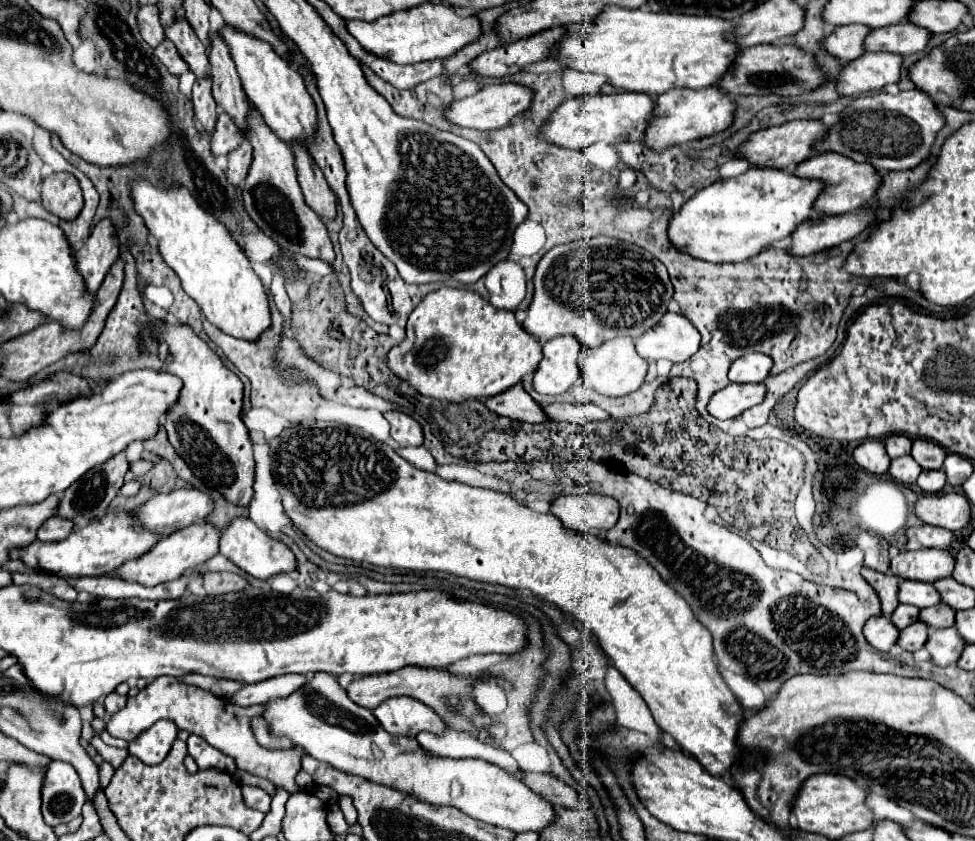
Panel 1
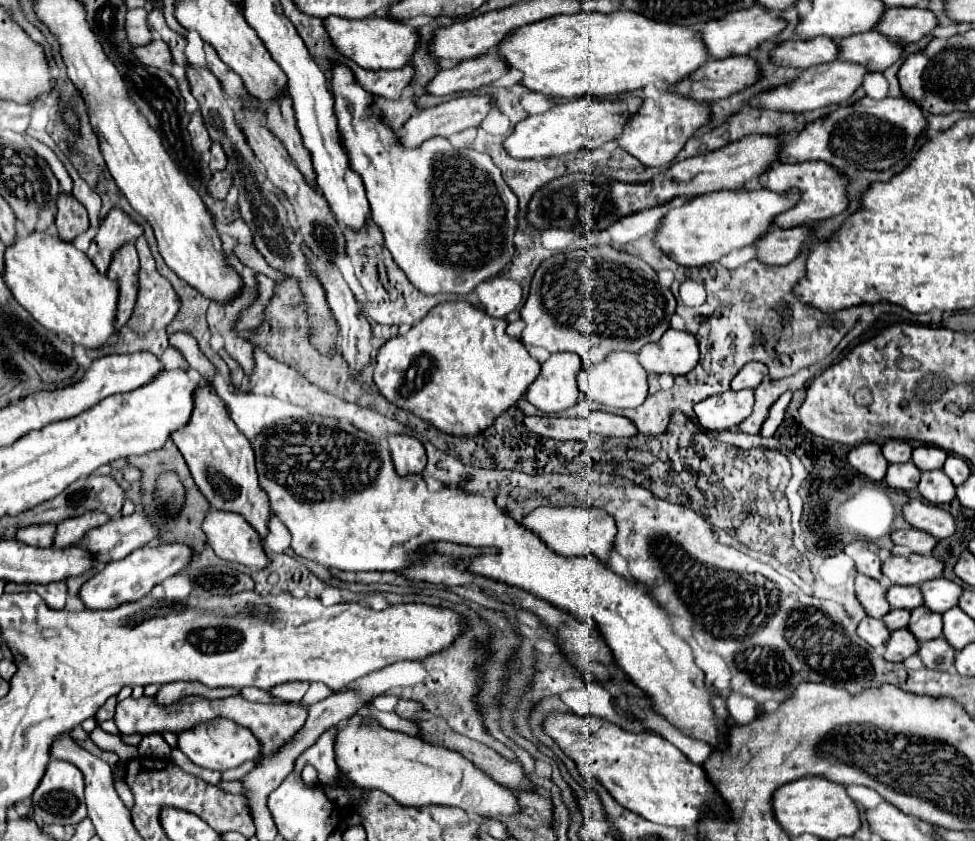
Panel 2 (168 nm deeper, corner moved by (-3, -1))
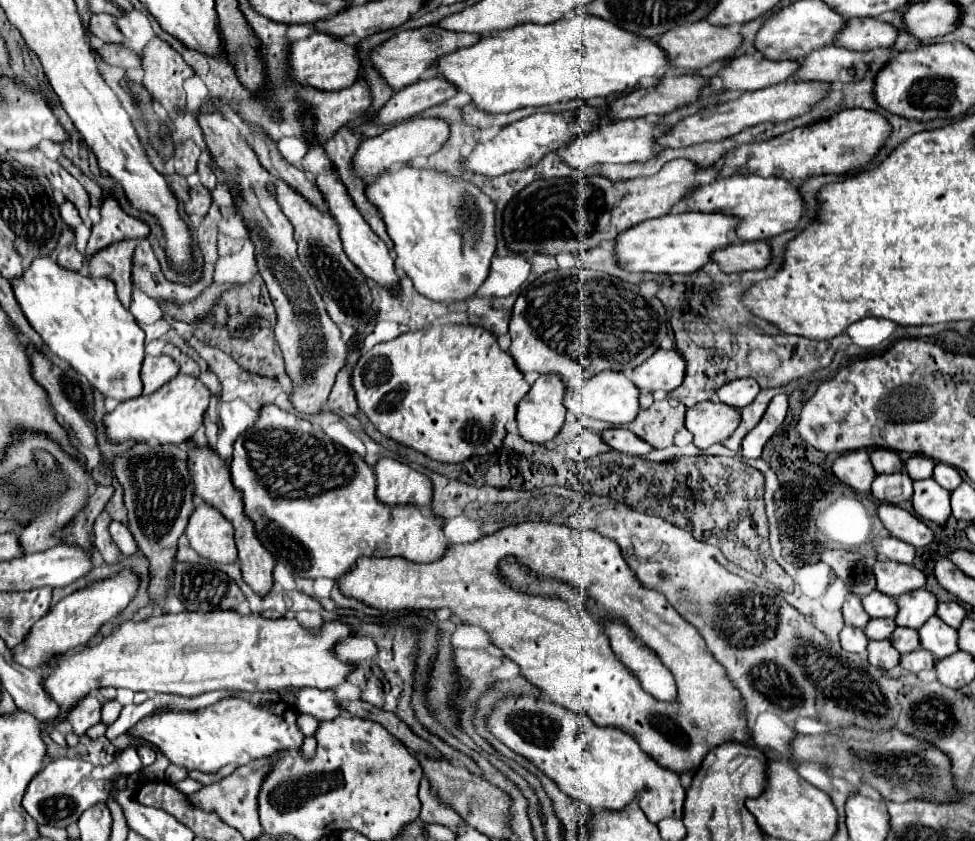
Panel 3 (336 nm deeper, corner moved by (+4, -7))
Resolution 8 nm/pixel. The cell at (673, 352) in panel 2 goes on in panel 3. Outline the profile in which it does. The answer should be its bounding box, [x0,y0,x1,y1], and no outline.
[632,348,686,390]

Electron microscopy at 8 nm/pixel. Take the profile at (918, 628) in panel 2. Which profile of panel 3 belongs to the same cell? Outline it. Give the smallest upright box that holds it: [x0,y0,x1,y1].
[892,628,920,654]

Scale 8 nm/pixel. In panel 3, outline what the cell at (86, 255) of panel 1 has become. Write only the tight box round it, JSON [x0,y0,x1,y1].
[86,196,150,258]

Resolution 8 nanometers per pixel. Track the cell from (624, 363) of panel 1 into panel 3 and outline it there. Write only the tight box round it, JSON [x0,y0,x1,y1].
[564,370,638,426]

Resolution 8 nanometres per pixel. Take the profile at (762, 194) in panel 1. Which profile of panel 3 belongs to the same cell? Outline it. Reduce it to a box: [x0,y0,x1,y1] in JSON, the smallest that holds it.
[616,212,738,274]

